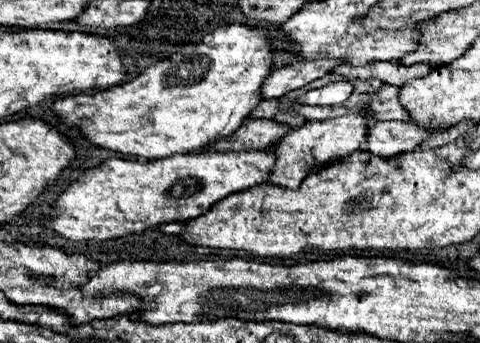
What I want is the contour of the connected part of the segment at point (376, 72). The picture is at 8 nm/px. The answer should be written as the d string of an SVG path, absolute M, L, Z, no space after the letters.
M371 62L367 66L361 68L353 68L349 64L339 64L331 70L333 74L339 74L343 78L377 78L383 84L391 84L391 86L403 86L407 80L411 78L421 78L427 76L431 72L429 64L413 64L413 66L401 66L395 62Z

